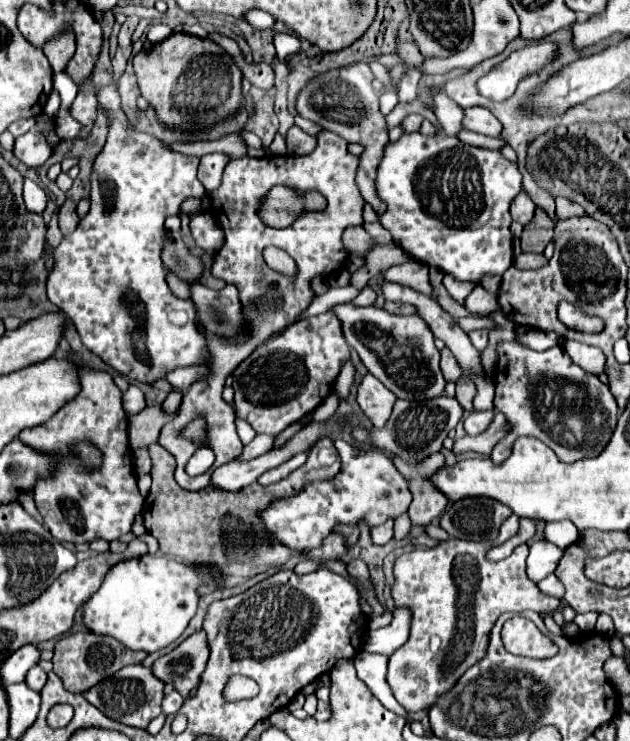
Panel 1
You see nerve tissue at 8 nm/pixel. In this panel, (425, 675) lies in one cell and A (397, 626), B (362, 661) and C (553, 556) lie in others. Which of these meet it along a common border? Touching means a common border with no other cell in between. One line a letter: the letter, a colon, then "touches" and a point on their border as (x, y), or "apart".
A: touches (409, 629)
B: touches (391, 689)
C: touches (525, 567)

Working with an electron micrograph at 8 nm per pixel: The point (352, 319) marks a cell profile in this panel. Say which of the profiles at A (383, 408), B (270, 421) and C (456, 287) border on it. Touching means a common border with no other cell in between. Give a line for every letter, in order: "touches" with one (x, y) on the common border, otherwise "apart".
A: touches (384, 384)
B: touches (341, 329)
C: apart

